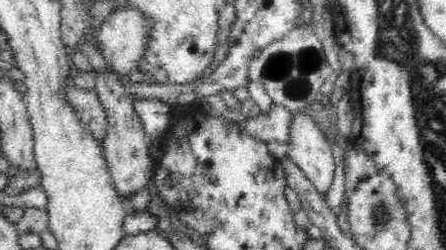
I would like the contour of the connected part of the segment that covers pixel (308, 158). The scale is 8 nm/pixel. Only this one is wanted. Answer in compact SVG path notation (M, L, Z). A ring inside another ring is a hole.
M306 109L293 114L287 144L287 157L314 183L318 192L326 196L334 178L334 156L326 136Z

